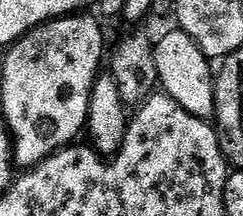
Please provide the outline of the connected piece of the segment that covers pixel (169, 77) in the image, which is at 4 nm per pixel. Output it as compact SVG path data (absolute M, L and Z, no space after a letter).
M173 27L170 33L165 33L161 38L156 38L153 50L155 51L155 71L160 92L165 93L183 111L191 111L191 115L212 118L217 111L215 99L215 69L212 69L211 58L179 27Z

